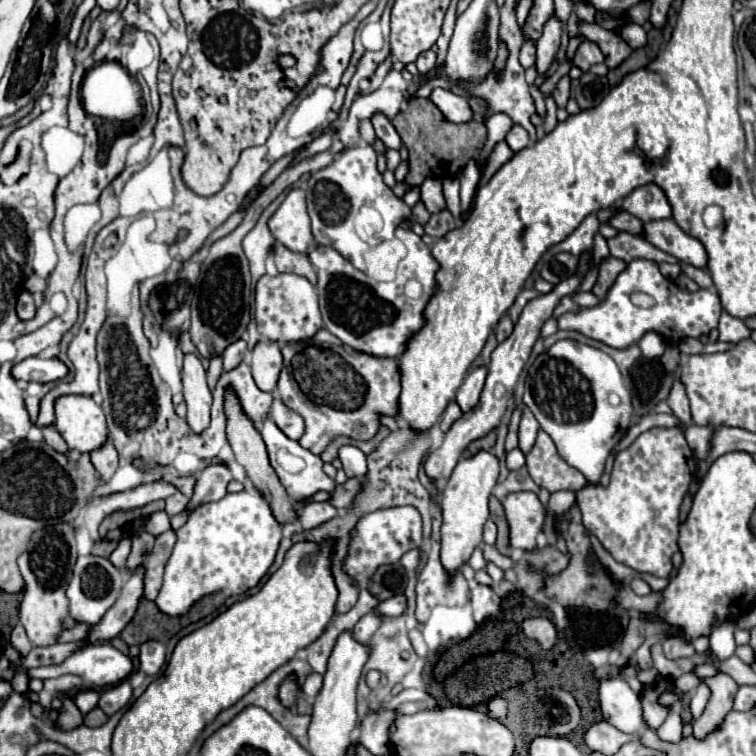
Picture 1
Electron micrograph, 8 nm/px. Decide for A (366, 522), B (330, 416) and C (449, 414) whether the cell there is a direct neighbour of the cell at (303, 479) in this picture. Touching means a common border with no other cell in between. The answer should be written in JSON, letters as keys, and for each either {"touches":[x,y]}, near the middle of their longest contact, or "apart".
{"A":"apart","B":{"touches":[308,449]},"C":"apart"}

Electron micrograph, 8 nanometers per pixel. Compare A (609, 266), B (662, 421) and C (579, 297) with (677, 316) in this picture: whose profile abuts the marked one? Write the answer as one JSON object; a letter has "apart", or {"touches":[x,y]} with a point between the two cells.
{"A":{"touches":[613,282]},"B":"apart","C":{"touches":[590,306]}}

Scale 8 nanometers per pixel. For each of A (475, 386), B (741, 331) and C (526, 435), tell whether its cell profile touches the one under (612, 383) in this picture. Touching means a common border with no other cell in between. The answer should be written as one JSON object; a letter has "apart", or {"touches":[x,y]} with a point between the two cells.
{"A":"apart","B":"apart","C":{"touches":[532,414]}}

